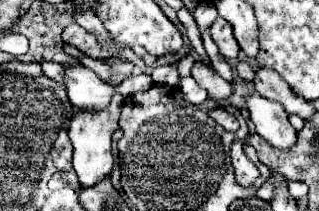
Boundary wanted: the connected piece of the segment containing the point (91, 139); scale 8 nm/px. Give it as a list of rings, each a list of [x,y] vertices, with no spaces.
[[[115,93],[115,97],[111,97],[111,105],[107,109],[101,109],[99,113],[87,113],[87,109],[73,111],[73,117],[69,123],[69,139],[73,143],[73,169],[79,177],[81,187],[93,187],[97,181],[107,177],[113,169],[111,135],[117,129],[117,119],[119,119],[123,101],[125,97],[121,93]]]

